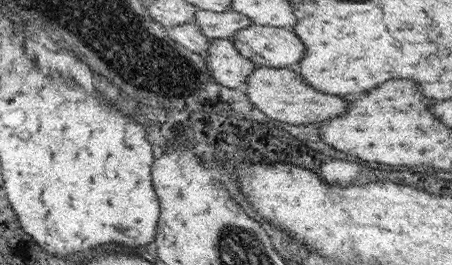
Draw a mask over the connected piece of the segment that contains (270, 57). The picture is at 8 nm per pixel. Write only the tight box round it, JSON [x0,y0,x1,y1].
[229,24,305,68]

